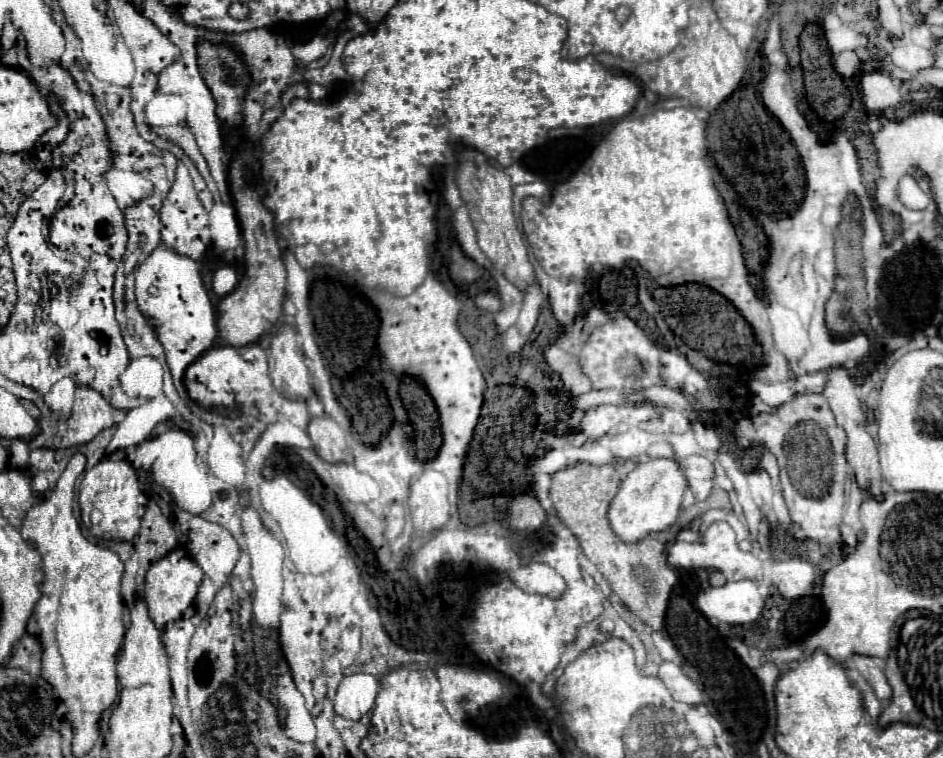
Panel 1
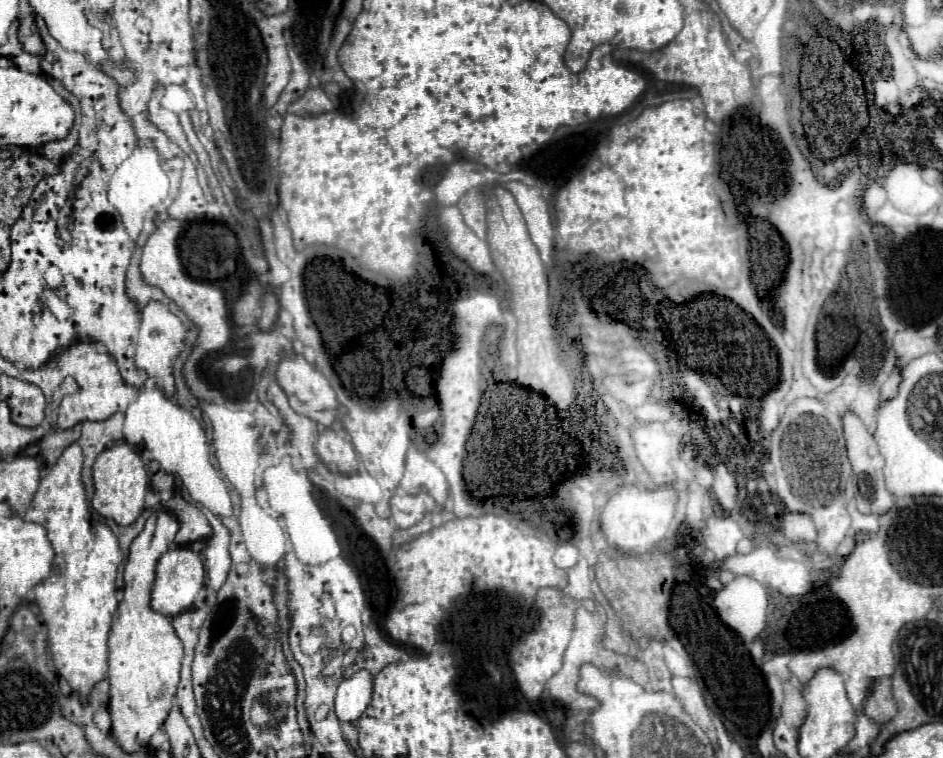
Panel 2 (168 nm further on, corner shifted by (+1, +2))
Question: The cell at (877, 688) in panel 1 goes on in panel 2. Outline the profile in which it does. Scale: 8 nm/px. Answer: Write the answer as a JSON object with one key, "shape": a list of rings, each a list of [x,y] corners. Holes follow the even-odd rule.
{"shape":[[[877,680],[877,684],[869,690],[869,700],[865,700],[865,714],[877,724],[883,724],[891,720],[895,712],[897,704],[891,694],[891,680]]]}

